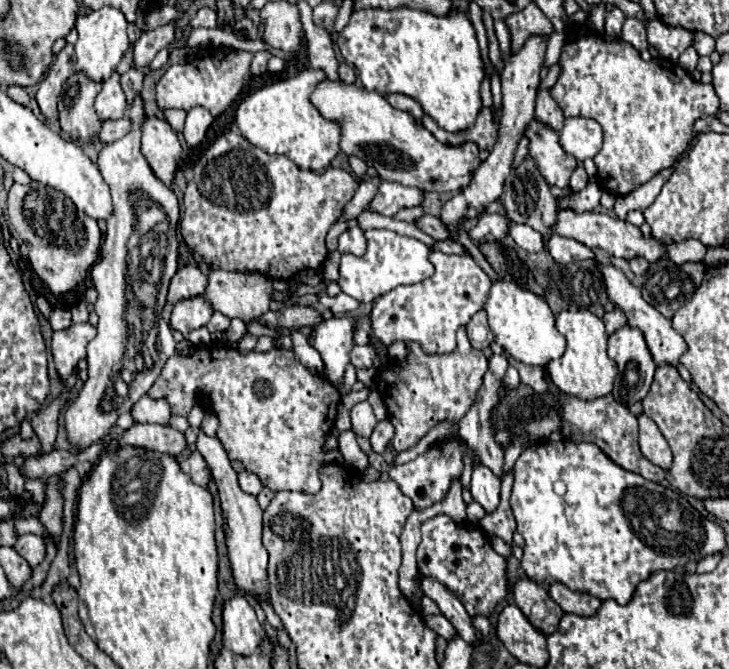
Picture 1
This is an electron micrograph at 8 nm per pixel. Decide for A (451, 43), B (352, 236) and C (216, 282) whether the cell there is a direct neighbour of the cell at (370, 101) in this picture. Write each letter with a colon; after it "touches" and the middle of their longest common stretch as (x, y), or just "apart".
A: touches (372, 89)
B: apart
C: apart

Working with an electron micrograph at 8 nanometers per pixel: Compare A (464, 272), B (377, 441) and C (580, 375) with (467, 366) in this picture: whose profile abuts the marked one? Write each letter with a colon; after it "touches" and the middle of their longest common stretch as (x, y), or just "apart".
A: touches (438, 353)
B: touches (393, 431)
C: apart

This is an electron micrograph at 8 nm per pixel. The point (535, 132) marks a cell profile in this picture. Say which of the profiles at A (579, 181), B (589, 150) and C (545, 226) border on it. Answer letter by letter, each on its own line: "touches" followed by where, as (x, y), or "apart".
A: touches (571, 173)
B: touches (564, 149)
C: touches (538, 170)

